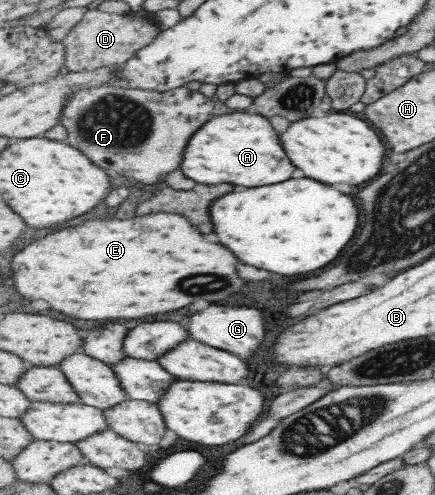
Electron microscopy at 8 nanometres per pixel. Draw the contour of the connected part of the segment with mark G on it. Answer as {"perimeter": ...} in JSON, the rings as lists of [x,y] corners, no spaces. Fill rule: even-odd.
{"perimeter":[[[211,305],[205,311],[197,311],[189,317],[189,333],[196,340],[209,344],[211,347],[221,347],[225,351],[240,355],[247,359],[255,355],[267,337],[267,321],[259,309],[245,309],[245,307],[223,307]]]}

